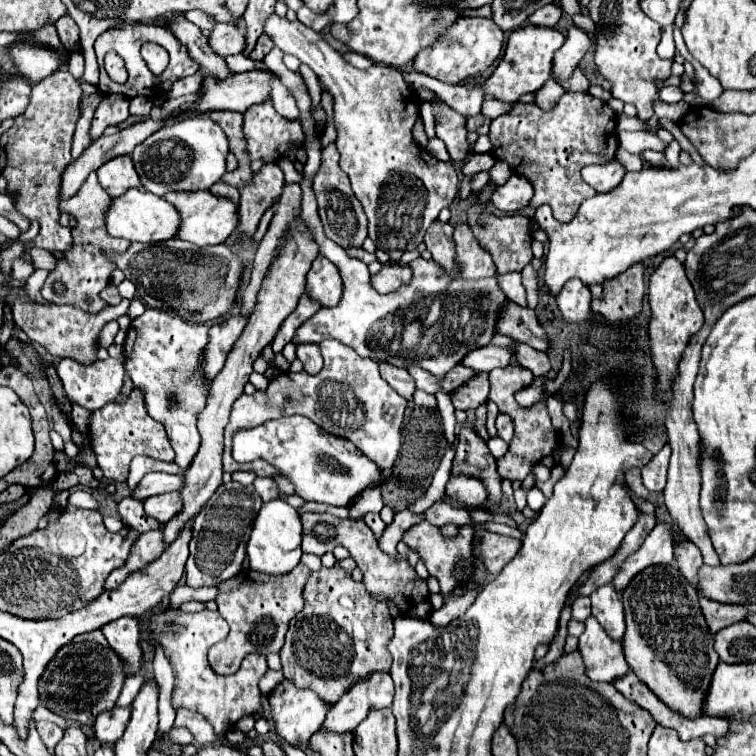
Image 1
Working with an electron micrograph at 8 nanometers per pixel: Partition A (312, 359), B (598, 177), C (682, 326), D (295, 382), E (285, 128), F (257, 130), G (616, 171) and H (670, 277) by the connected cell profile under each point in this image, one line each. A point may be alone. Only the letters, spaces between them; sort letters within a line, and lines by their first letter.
A
B G
C H
D
E F

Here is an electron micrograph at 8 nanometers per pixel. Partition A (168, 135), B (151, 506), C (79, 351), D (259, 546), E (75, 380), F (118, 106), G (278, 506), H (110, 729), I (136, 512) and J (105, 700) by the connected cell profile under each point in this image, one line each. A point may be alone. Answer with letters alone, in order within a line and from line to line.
A
B
C
D G
E
F
H
I
J

